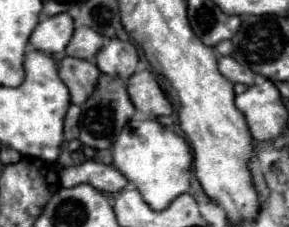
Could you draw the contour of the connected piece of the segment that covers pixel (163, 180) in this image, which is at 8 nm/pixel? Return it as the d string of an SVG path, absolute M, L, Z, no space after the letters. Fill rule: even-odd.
M130 119L126 127L120 131L118 139L114 141L112 155L114 155L112 165L128 181L136 185L136 189L142 193L142 197L154 211L168 207L172 199L186 193L190 187L190 173L192 173L190 147L180 135L168 131L156 119L144 119L144 121Z

